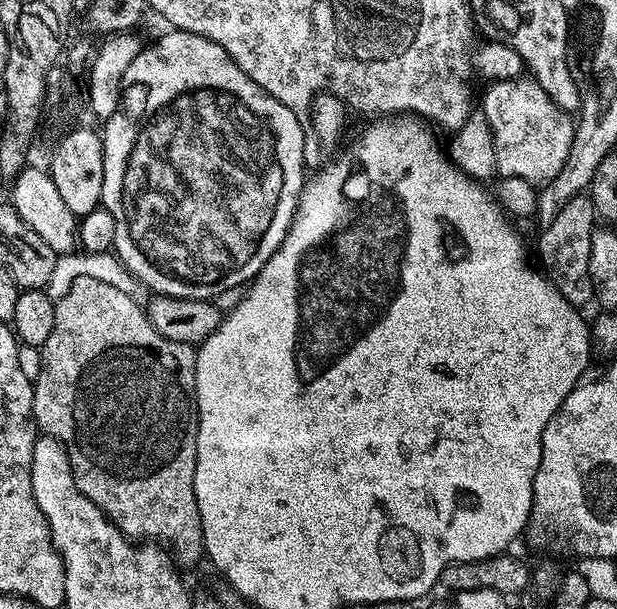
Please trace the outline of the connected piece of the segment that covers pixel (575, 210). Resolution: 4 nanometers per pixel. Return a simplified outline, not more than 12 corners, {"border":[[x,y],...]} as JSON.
{"border":[[581,193],[540,235],[543,274],[580,309],[593,302],[596,210]]}

